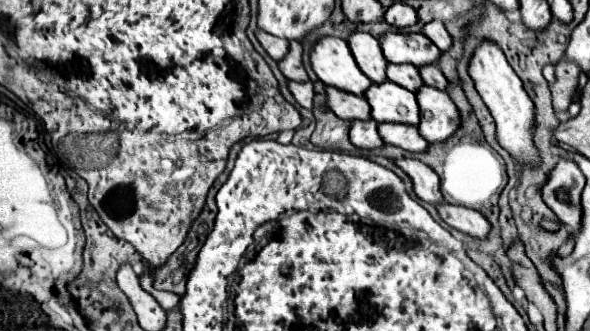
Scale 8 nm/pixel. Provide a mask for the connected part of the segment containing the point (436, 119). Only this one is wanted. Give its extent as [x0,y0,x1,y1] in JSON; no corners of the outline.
[416,86,460,144]

